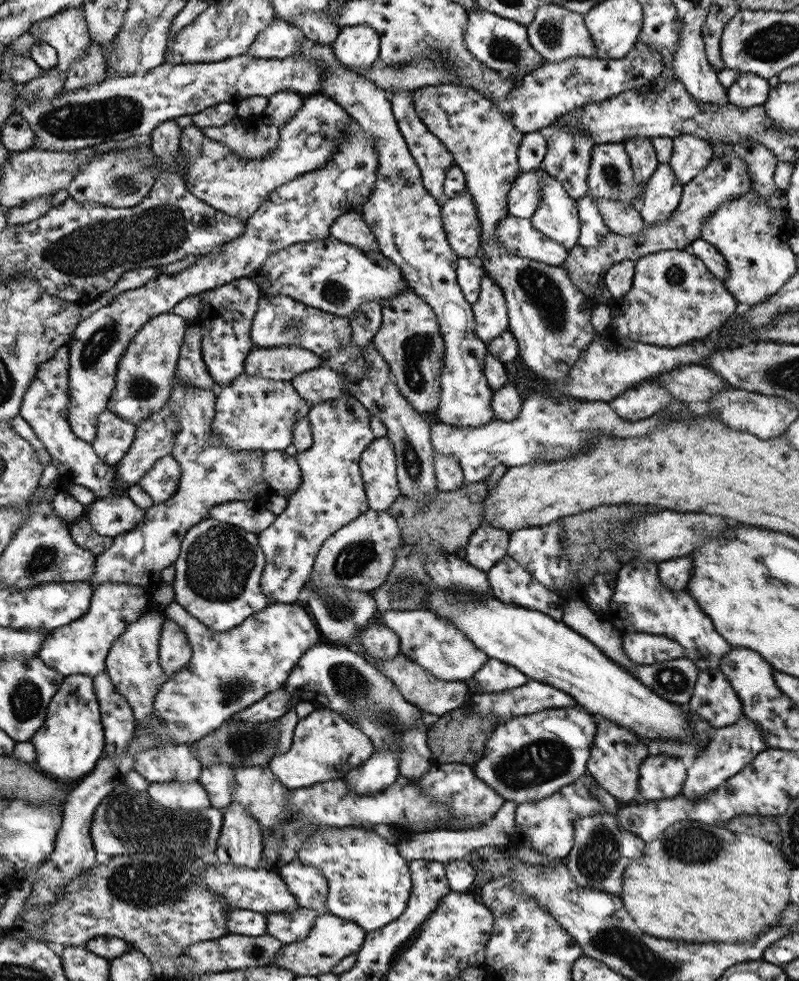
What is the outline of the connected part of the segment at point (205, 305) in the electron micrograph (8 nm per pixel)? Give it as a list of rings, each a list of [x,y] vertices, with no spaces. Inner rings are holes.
[[[249,277],[236,279],[200,295],[202,307],[191,323],[202,329],[203,360],[220,388],[228,386],[246,372],[247,356],[255,349],[254,341],[251,340],[252,322],[259,311],[263,295],[255,281]]]

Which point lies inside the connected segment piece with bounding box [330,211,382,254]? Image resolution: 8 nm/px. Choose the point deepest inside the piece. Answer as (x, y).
(351, 228)

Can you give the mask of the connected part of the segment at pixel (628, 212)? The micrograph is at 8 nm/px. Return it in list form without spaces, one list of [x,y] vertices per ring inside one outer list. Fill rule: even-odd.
[[[596,199],[596,206],[606,227],[620,236],[638,236],[646,223],[634,206],[617,200]]]

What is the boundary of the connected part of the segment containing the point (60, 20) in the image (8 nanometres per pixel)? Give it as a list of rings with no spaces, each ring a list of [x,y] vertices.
[[[82,4],[32,24],[28,33],[58,49],[59,62],[55,68],[64,79],[67,70],[85,55],[92,43]]]

